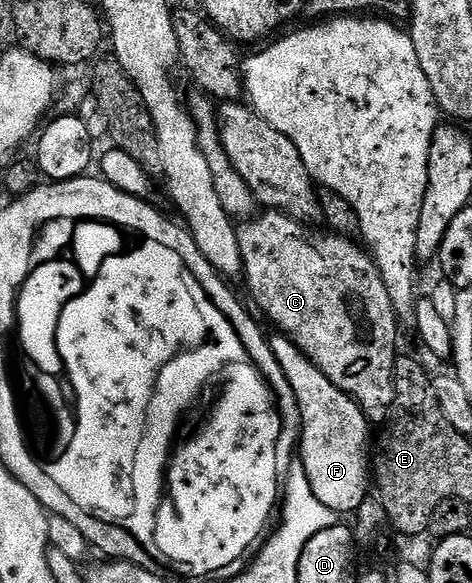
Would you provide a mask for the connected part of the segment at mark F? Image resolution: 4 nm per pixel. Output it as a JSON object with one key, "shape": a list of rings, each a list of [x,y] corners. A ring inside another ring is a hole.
{"shape":[[[281,332],[269,335],[272,352],[276,356],[288,382],[297,398],[297,415],[302,420],[302,434],[300,436],[300,460],[305,466],[305,474],[312,484],[312,490],[319,497],[325,507],[332,508],[335,514],[353,515],[367,500],[372,490],[372,434],[371,423],[363,410],[354,401],[340,390],[318,368],[314,362],[308,360],[289,337]]]}

